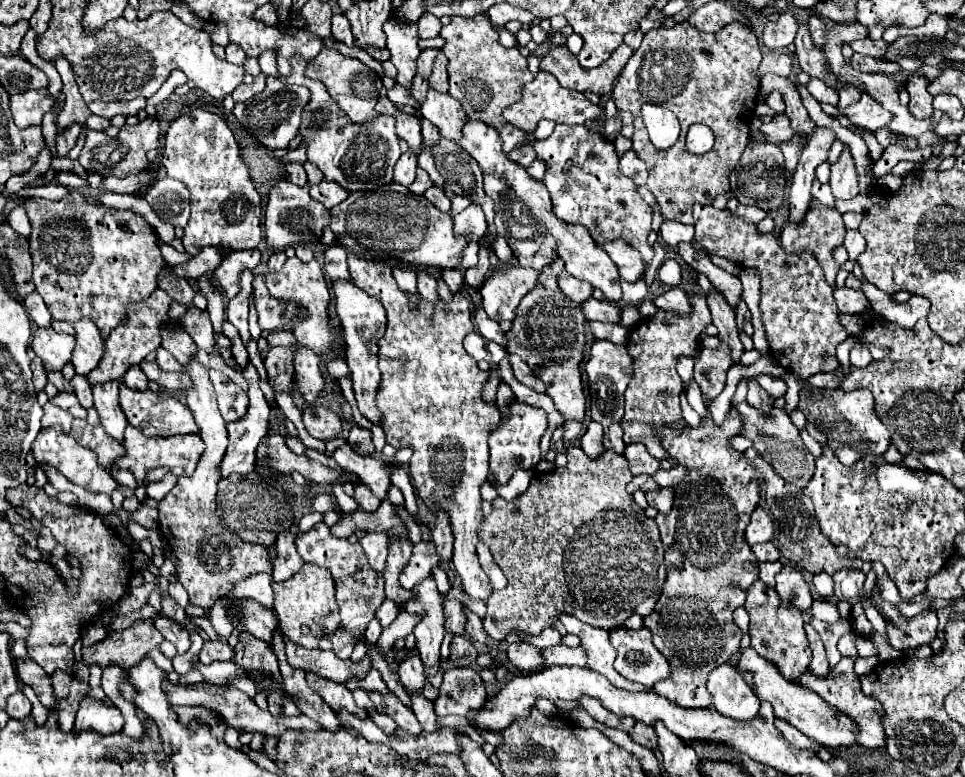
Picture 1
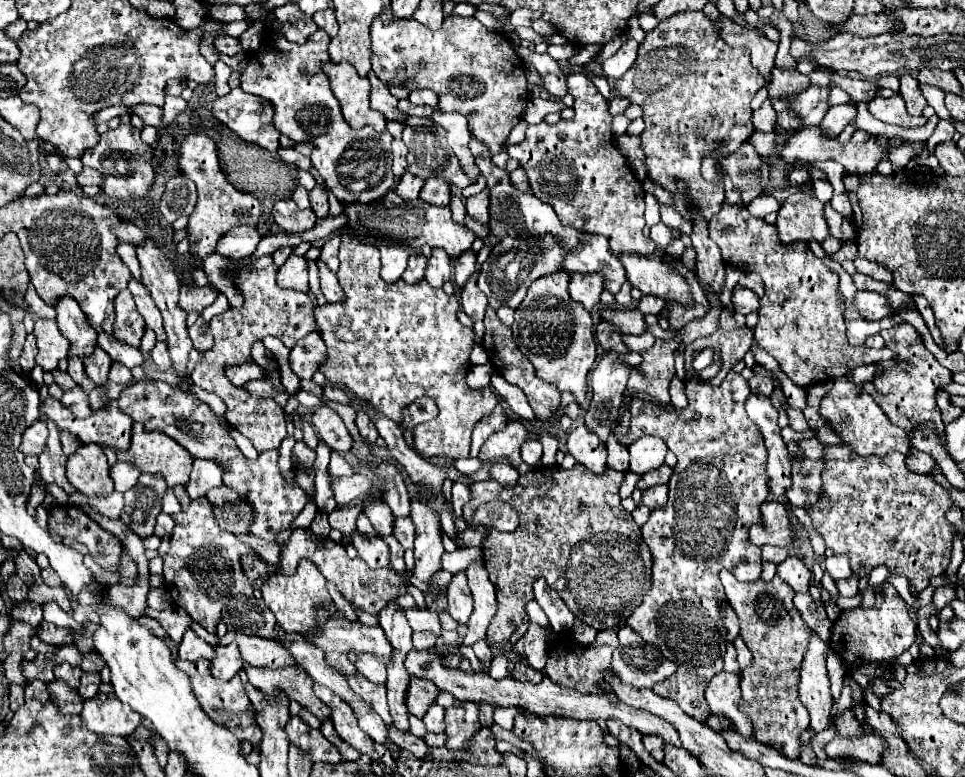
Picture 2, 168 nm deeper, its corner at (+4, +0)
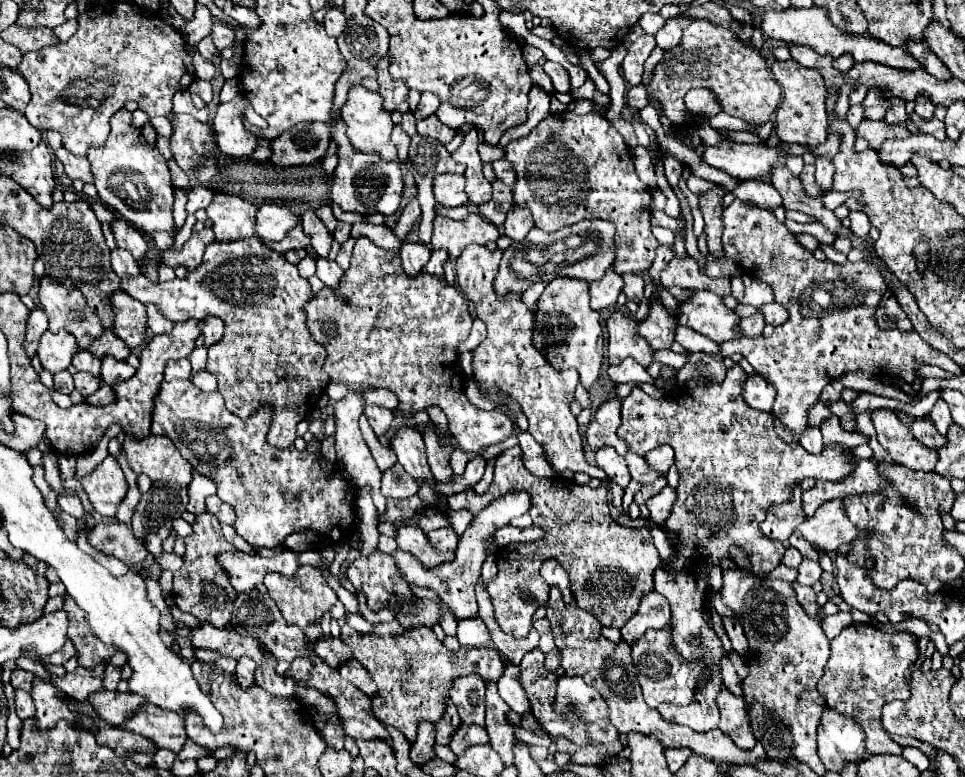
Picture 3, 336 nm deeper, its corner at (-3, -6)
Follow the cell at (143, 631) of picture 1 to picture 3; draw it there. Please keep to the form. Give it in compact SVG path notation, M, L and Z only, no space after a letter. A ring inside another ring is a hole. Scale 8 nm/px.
M15 669L13 671L13 677L11 677L11 685L17 689L17 687L21 687L21 689L27 689L27 691L31 691L31 687L33 687L33 673L29 673L29 671L25 671L25 669Z

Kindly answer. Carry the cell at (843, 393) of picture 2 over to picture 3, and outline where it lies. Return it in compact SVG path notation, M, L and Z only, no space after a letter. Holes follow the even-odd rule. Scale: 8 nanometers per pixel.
M877 409L871 413L871 421L877 429L877 439L885 451L893 457L895 463L901 463L911 469L933 471L937 463L937 453L921 445L909 429L895 417L889 409Z

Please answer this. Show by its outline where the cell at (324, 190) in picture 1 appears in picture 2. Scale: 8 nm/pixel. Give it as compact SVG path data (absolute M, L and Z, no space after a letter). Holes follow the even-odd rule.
M316 185L310 191L310 203L312 203L312 211L316 213L318 219L328 217L328 195L326 195L326 189L322 189L320 185Z

